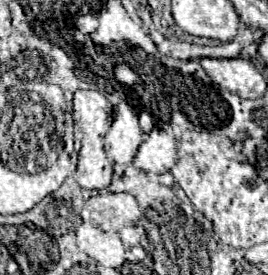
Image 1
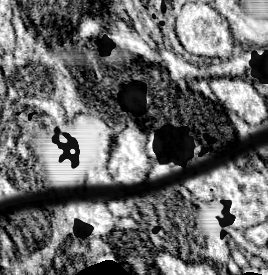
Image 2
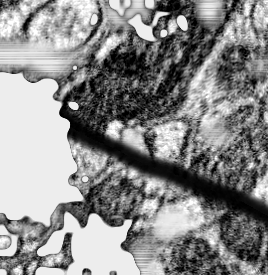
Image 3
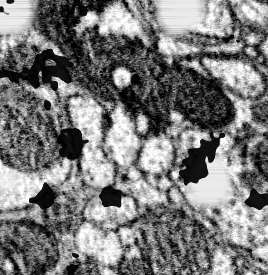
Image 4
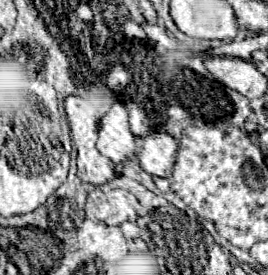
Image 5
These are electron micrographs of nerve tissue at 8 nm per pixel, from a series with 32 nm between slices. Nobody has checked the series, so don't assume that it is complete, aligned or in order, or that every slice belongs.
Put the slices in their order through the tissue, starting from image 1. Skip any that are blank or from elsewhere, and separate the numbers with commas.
1, 4, 2, 5, 3

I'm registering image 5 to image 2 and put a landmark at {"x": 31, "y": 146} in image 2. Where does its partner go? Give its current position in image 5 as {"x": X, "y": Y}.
{"x": 28, "y": 129}

